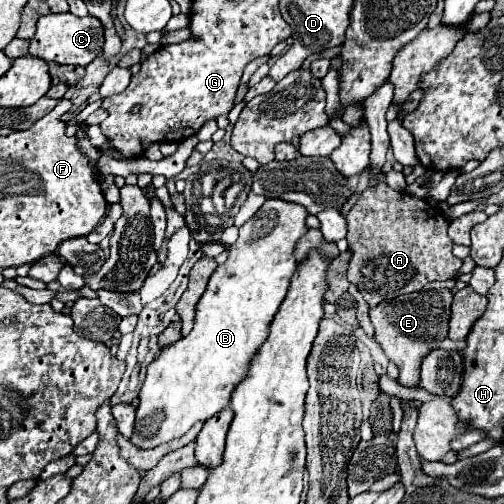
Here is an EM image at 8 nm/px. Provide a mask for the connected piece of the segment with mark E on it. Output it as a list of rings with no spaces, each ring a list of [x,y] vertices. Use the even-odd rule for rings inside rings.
[[[436,289],[436,291],[416,291],[410,295],[400,295],[390,301],[382,301],[376,307],[370,307],[370,321],[376,329],[376,341],[384,349],[386,357],[398,365],[402,385],[414,387],[418,385],[418,367],[422,359],[448,335],[448,319],[450,319],[452,291]]]

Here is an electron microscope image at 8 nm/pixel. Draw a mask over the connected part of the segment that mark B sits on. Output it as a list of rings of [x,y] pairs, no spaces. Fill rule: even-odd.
[[[268,199],[258,213],[240,227],[238,241],[230,247],[230,255],[224,265],[218,265],[212,273],[208,287],[196,303],[194,327],[186,337],[164,347],[160,355],[148,365],[148,375],[140,391],[140,405],[136,409],[136,427],[132,443],[142,449],[150,449],[172,439],[182,437],[194,423],[206,421],[222,411],[230,403],[230,395],[236,385],[246,377],[250,361],[260,345],[268,337],[268,327],[284,301],[290,277],[296,271],[296,259],[292,255],[296,241],[306,233],[308,211],[296,203],[284,203],[282,199]]]

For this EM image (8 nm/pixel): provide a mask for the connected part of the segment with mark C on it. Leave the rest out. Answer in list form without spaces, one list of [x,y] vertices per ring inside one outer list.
[[[58,13],[58,15],[44,15],[38,19],[38,31],[30,43],[30,55],[54,61],[60,65],[80,65],[86,67],[104,47],[104,29],[102,23],[88,15],[88,17],[76,17],[72,13]]]

